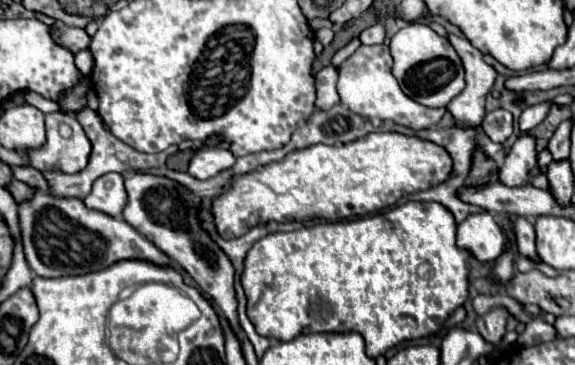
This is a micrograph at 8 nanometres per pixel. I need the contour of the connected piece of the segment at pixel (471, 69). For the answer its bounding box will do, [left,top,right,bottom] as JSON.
[447,34,497,126]

